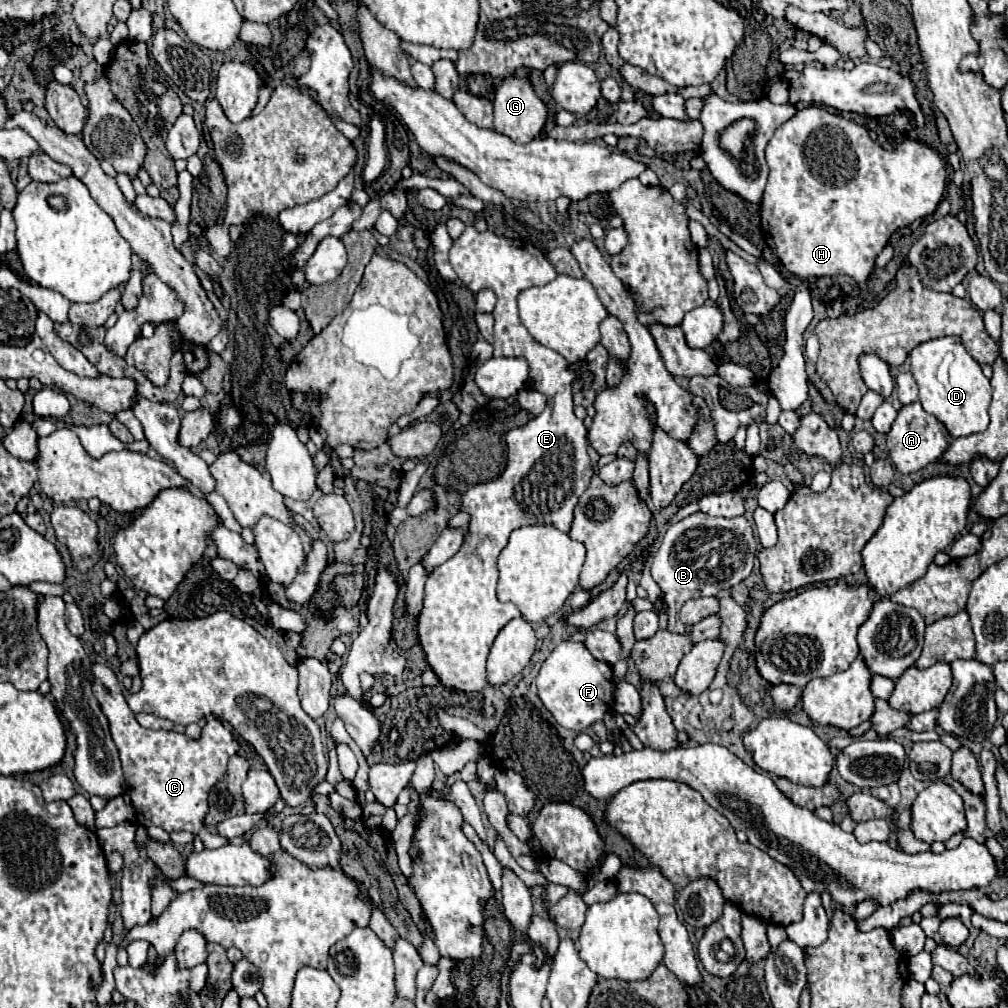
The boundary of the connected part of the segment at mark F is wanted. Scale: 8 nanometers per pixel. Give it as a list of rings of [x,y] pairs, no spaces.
[[[563,641],[545,659],[537,675],[537,689],[543,705],[553,713],[559,725],[565,729],[583,733],[595,721],[603,719],[613,705],[613,669],[611,665],[597,661],[585,643]]]

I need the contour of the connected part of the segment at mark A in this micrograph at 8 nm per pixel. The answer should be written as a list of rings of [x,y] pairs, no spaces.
[[[919,401],[911,403],[911,405],[903,405],[899,409],[899,415],[897,415],[891,431],[887,433],[889,457],[895,463],[897,471],[901,471],[903,475],[915,473],[915,471],[927,467],[929,463],[937,461],[947,451],[947,447],[949,447],[949,443],[947,443],[943,425],[933,415],[925,413]]]

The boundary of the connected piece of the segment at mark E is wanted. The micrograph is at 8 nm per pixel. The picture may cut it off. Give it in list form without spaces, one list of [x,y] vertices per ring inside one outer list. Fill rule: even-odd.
[[[473,225],[465,227],[465,231],[453,241],[449,261],[461,279],[461,283],[471,289],[473,293],[479,293],[481,289],[493,289],[497,295],[497,305],[493,309],[493,319],[495,319],[495,343],[493,343],[493,355],[495,357],[523,357],[529,365],[529,385],[547,397],[547,407],[539,417],[533,417],[527,425],[519,427],[517,431],[509,431],[505,441],[507,441],[507,467],[501,477],[473,485],[465,495],[463,495],[463,511],[471,513],[471,523],[469,523],[469,535],[463,543],[463,547],[447,559],[443,565],[439,565],[427,579],[425,585],[425,601],[423,609],[419,613],[417,621],[417,631],[419,631],[419,641],[421,647],[427,655],[427,661],[431,669],[437,673],[441,683],[445,687],[453,687],[457,691],[481,691],[489,681],[487,681],[487,657],[489,649],[497,637],[497,633],[513,619],[519,617],[519,609],[511,603],[503,603],[497,599],[495,585],[499,579],[499,569],[497,569],[497,557],[505,549],[507,539],[513,529],[523,527],[523,525],[535,525],[535,523],[547,523],[551,525],[553,521],[567,521],[561,523],[565,531],[571,529],[573,521],[573,509],[581,497],[581,493],[587,489],[591,477],[595,475],[595,469],[591,465],[591,459],[587,455],[587,429],[581,419],[575,417],[573,413],[573,383],[581,377],[579,371],[571,367],[571,363],[561,357],[557,351],[547,349],[539,345],[525,329],[525,325],[519,321],[519,309],[517,309],[517,297],[523,293],[523,289],[529,287],[543,287],[551,283],[557,273],[555,267],[547,261],[541,249],[533,247],[531,243],[523,243],[517,239],[507,239],[501,235],[495,235],[493,231],[477,231]]]

